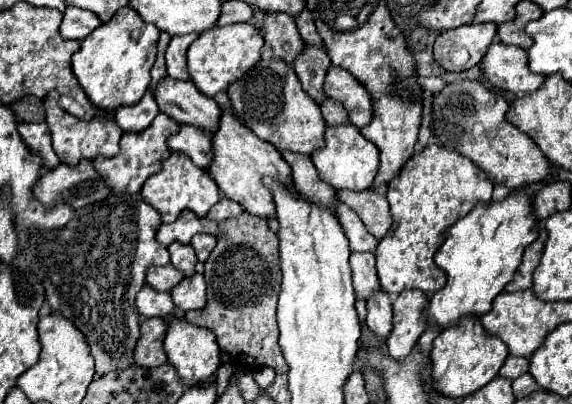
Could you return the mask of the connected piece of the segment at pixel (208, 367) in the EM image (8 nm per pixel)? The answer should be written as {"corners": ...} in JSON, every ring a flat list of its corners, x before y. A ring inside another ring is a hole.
{"corners":[[172,318,168,322,164,350,166,350,168,362,176,368,178,376,182,378,182,382,186,386,196,386,200,382,212,380,210,376,214,376,218,366,220,366,220,348,216,344,212,330,206,330,202,326,194,326,190,322,186,322,184,318]]}

